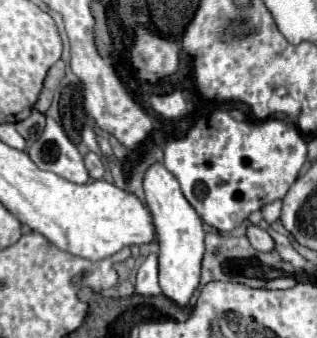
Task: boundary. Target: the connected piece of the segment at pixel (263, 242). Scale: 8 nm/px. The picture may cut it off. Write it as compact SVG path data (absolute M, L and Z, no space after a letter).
M249 225L249 227L247 227L247 239L251 241L251 245L253 245L257 251L273 251L273 239L269 237L267 231L263 231L263 229L257 227L257 225Z

